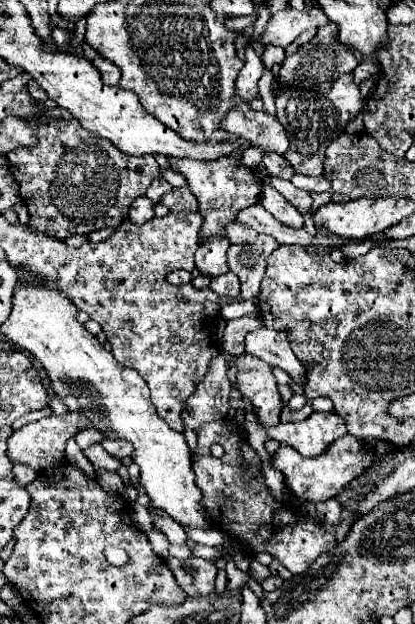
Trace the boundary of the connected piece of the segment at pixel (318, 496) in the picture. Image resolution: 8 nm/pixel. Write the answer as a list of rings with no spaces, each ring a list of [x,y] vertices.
[[[345,434],[315,458],[305,458],[291,446],[281,446],[277,454],[273,454],[271,464],[285,476],[285,486],[293,496],[307,502],[321,502],[327,498],[335,498],[343,488],[349,486],[351,480],[355,480],[367,466],[371,466],[373,454],[365,450],[365,444],[361,440]]]

